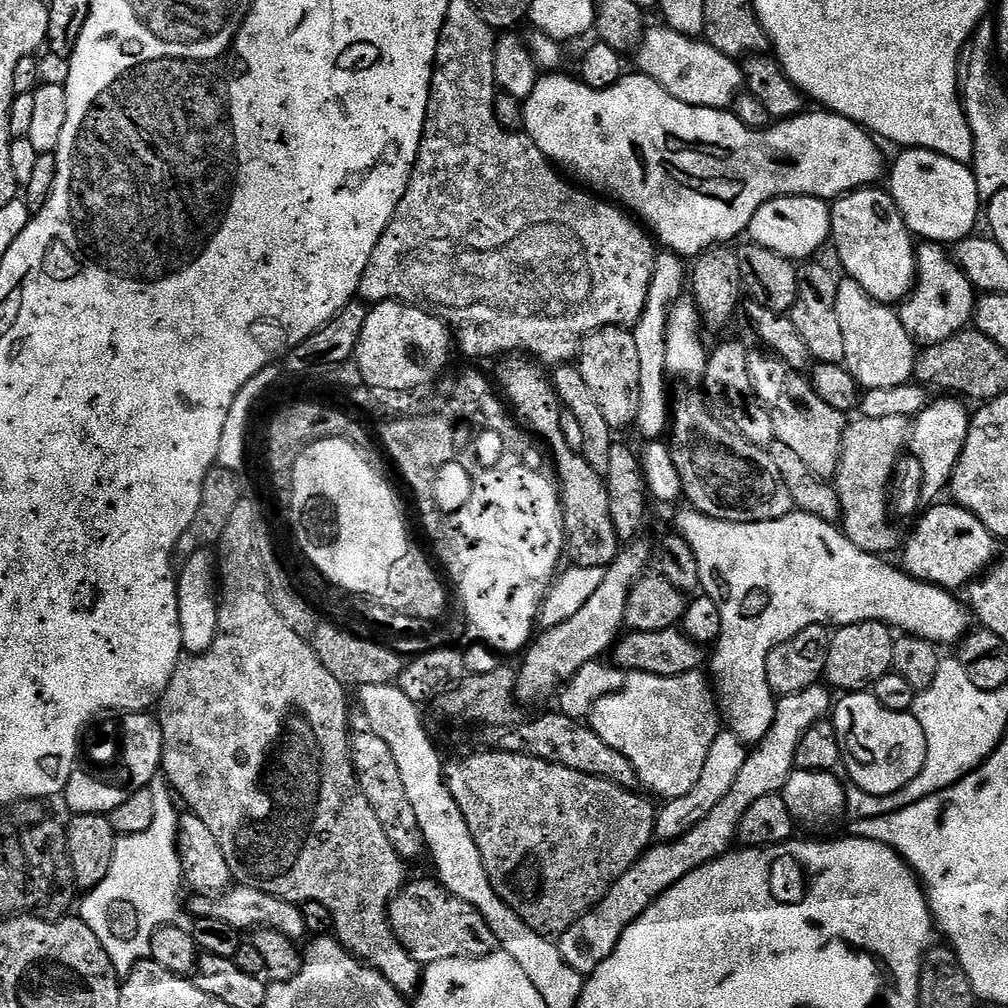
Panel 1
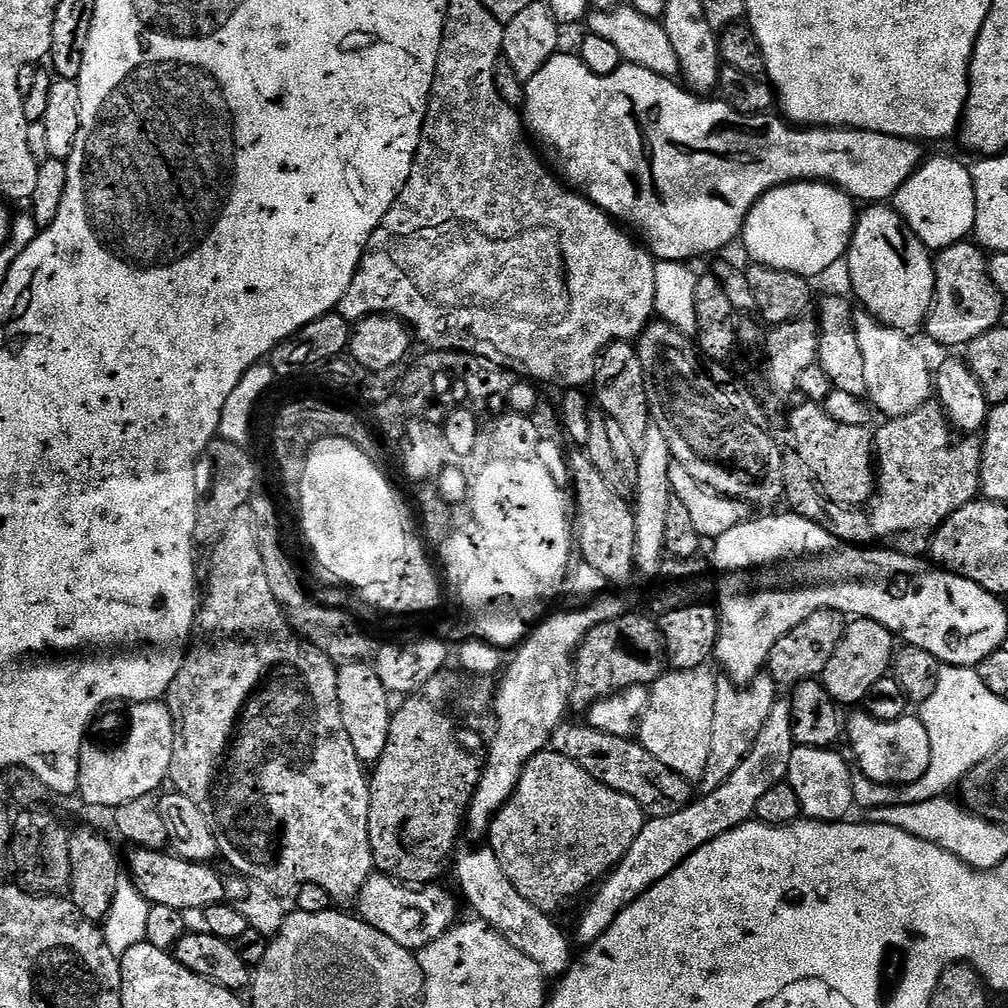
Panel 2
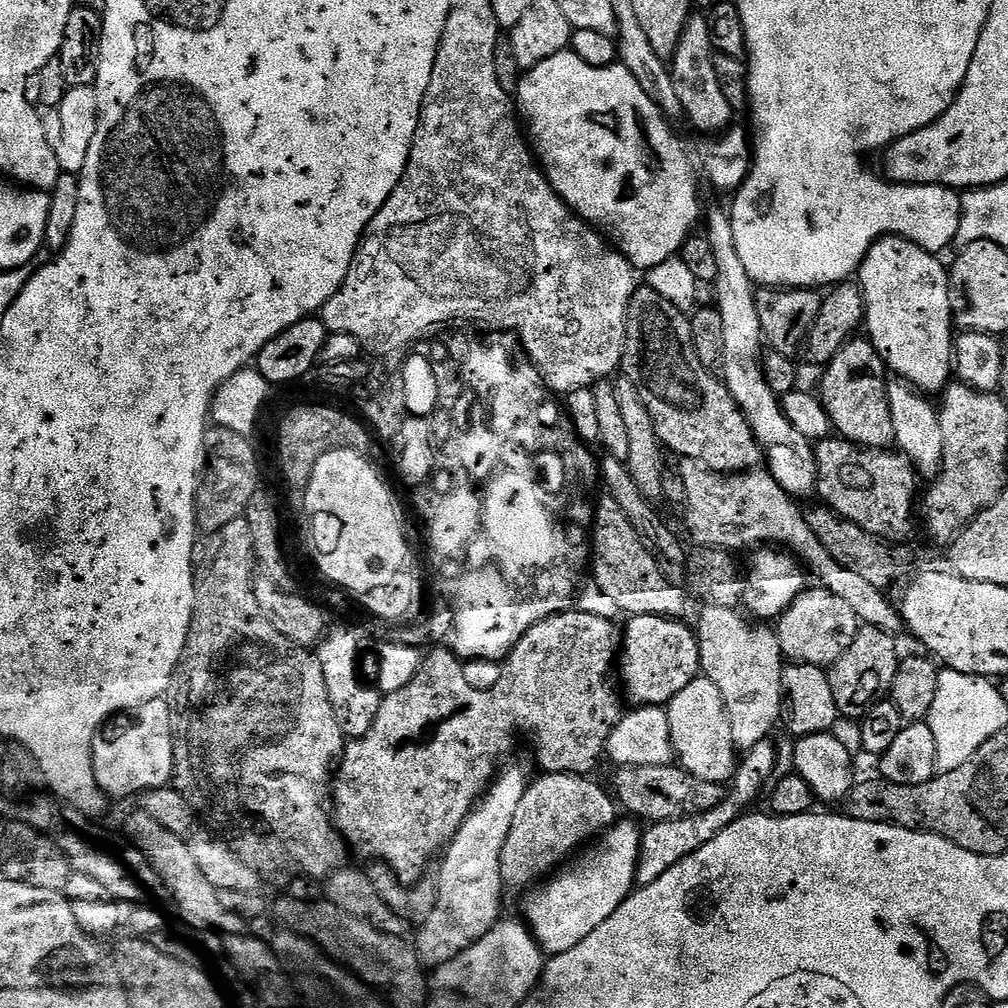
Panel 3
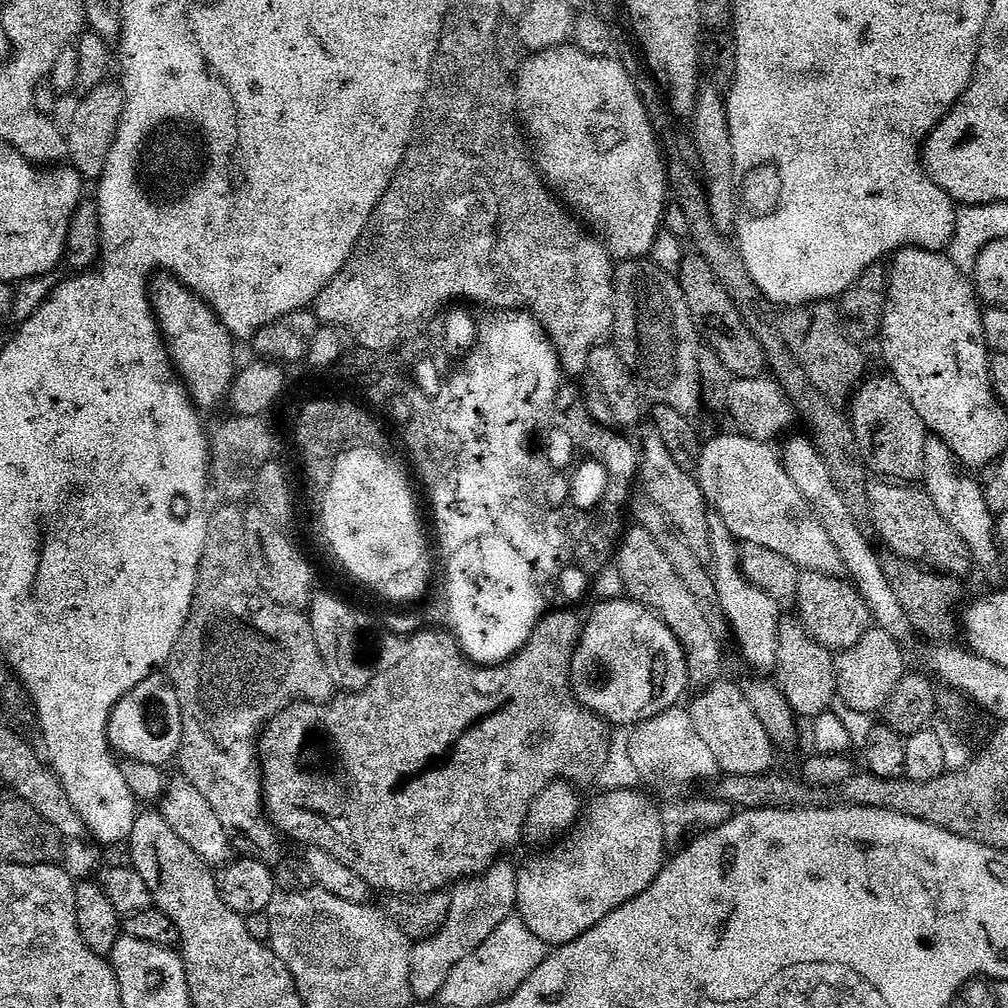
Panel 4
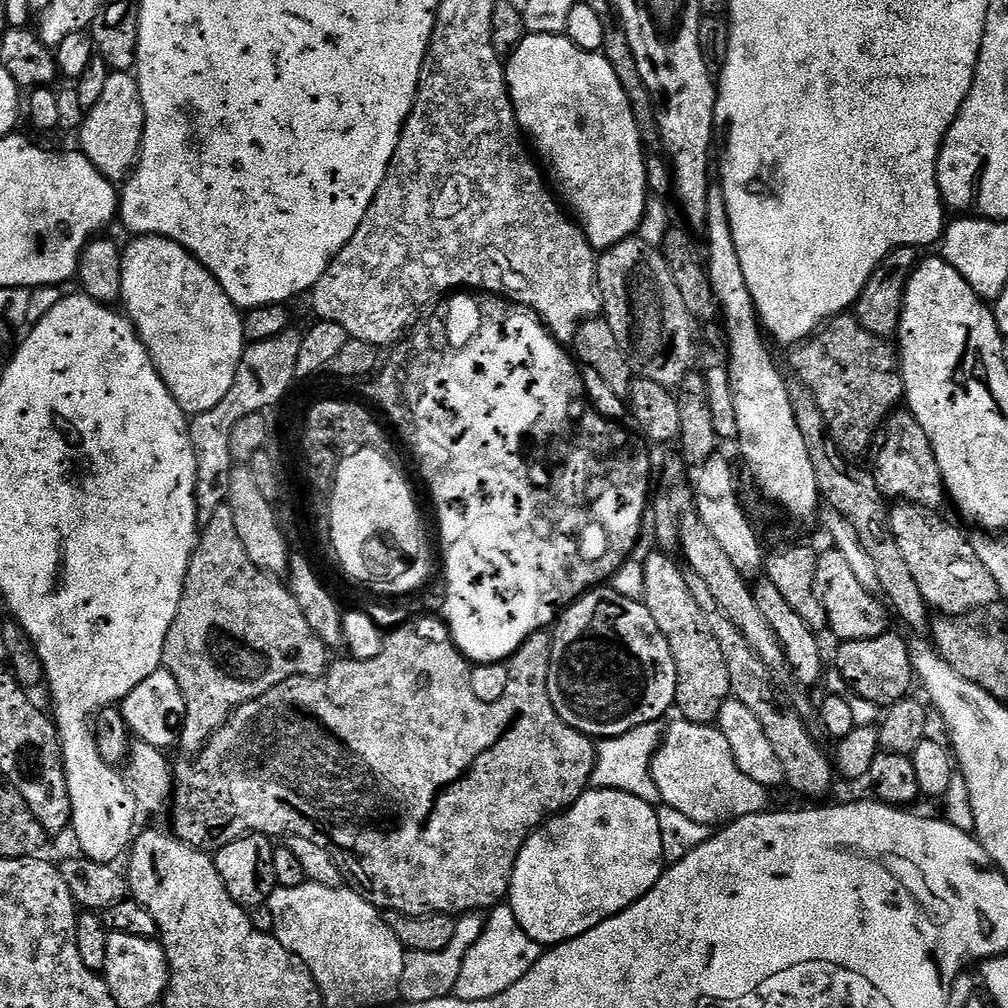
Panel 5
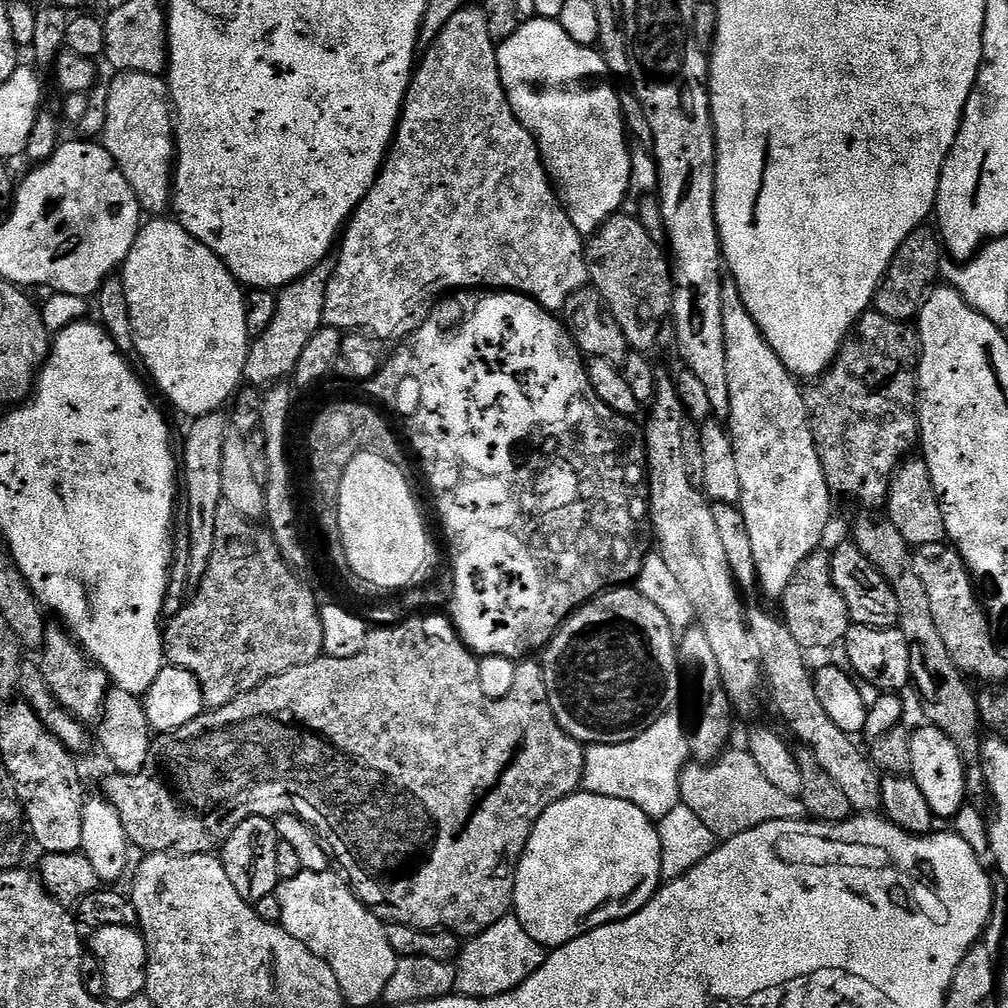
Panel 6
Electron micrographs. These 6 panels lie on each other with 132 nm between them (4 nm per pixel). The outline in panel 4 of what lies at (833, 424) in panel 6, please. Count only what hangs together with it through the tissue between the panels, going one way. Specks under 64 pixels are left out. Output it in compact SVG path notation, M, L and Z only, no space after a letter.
M818 300L789 307L785 312L788 313L779 317L782 339L786 346L790 346L790 354L798 358L798 366L806 370L806 378L810 378L810 382L818 386L827 400L847 401L865 379L869 369L867 370L868 360L864 357L865 349L844 332L839 307L827 300Z

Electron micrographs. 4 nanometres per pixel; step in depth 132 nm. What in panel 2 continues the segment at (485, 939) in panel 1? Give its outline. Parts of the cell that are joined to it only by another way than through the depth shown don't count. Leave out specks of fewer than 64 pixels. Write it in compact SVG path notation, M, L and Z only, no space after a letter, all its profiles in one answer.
M373 871L371 878L362 886L358 897L360 904L359 919L365 920L374 930L386 934L386 938L398 942L398 946L419 950L430 946L442 934L446 934L457 923L456 904L448 897L439 883L413 886L391 880L378 871Z

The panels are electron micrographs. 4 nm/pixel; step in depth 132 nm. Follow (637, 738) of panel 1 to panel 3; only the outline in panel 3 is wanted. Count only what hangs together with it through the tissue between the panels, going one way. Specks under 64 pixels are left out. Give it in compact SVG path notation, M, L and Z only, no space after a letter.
M697 678L686 686L686 690L678 690L676 697L668 701L666 711L679 763L687 772L698 774L698 778L727 785L736 774L738 749L722 690L707 678Z

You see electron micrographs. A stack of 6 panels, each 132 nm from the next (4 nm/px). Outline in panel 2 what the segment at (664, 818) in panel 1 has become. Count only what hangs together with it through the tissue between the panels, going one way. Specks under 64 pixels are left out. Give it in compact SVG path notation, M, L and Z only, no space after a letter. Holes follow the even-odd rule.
M761 674L751 680L749 684L737 686L731 680L724 678L717 683L714 698L714 730L710 730L710 758L706 758L704 779L699 781L701 793L712 792L750 754L758 734L762 734L762 726L766 726L766 718L770 718L770 710L778 699L778 685L771 676ZM701 788L701 789L700 789Z

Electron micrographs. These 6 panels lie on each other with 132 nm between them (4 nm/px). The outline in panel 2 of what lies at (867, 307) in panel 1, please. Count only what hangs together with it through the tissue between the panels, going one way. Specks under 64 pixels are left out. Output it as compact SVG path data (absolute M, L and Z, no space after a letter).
M860 310L855 313L856 333L858 334L858 346L862 346L862 363L866 374L866 396L873 409L877 413L885 412L885 417L905 416L918 406L922 406L927 400L934 396L934 372L928 369L928 360L924 357L924 352L915 344L913 337L907 332L899 332L882 322L878 322L876 317L868 315Z

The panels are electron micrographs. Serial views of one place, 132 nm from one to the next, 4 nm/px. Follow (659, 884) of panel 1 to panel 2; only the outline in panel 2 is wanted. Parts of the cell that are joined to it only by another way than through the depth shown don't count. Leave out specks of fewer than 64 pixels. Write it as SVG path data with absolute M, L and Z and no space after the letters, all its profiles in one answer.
M777 699L770 710L770 718L766 718L766 726L762 726L762 734L754 742L750 754L712 792L693 799L678 814L670 814L666 818L652 818L645 823L642 834L634 838L634 846L626 850L622 862L616 865L602 883L591 893L592 901L584 908L580 921L576 924L575 943L580 946L592 944L646 890L650 890L662 878L666 878L690 854L694 854L706 842L714 842L722 834L734 830L739 824L749 823L755 817L758 801L774 786L785 783L788 779L792 742L792 706L787 699Z

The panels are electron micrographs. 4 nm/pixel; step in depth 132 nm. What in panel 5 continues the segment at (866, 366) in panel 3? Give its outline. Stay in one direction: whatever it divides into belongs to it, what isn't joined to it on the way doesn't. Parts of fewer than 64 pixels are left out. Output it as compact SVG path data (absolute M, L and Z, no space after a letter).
M900 410L888 417L882 428L882 440L883 436L884 445L876 456L874 467L880 493L886 498L897 496L897 501L919 504L922 508L939 509L939 504L946 500L944 479L938 470L930 438L926 438L926 430L922 430L922 426L918 426L918 422L907 411Z

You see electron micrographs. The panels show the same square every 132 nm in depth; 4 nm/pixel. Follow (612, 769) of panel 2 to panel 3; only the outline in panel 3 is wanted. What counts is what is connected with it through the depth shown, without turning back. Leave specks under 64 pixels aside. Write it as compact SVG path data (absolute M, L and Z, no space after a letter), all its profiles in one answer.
M676 762L654 766L624 766L619 771L616 788L614 787L615 795L619 803L623 807L625 804L633 812L629 813L641 821L659 822L677 820L683 816L697 816L706 810L714 810L714 806L721 804L726 795L725 785L698 778L698 774L687 772Z

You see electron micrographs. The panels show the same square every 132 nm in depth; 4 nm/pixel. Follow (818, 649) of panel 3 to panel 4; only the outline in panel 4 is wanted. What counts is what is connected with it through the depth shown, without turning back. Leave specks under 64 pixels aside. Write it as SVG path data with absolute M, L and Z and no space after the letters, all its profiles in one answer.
M801 571L794 608L800 611L798 619L804 629L833 654L842 653L854 646L854 642L858 642L858 638L862 638L862 634L866 634L874 624L862 594L854 584L839 576Z

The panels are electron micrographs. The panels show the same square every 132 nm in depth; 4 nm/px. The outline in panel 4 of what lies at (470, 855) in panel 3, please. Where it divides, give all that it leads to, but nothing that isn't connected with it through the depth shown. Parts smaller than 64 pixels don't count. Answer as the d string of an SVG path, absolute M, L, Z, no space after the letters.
M501 858L492 867L486 869L481 876L473 876L461 880L451 889L450 918L446 918L446 926L434 934L434 938L421 940L412 944L410 954L410 990L413 1001L433 1000L439 997L442 986L446 986L454 966L462 962L462 958L470 958L506 918L517 911L518 882L517 865L507 864L507 859Z

